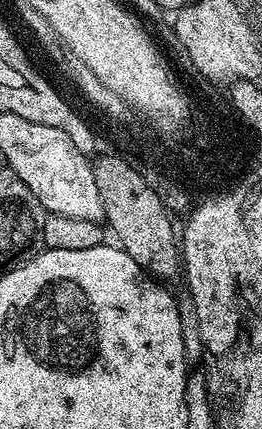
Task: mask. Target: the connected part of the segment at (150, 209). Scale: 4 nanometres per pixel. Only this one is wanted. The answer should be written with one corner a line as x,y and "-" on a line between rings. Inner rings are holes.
99,154
98,163
96,159
93,164
96,189
100,189
100,201
104,204
105,222
114,230
117,246
126,251
138,267
155,280
167,281
180,271
180,247
176,242
176,227
174,231
170,224
171,216
140,173
121,155
109,154

